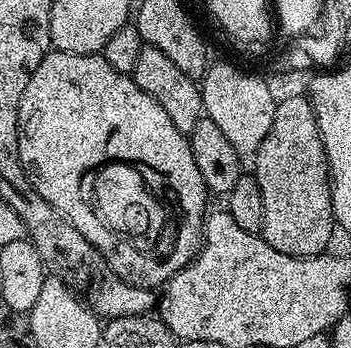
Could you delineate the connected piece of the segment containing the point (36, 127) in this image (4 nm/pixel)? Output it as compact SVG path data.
M55 49L49 51L46 57L42 57L42 65L32 71L18 109L18 157L30 185L39 195L46 197L46 201L50 201L54 209L66 212L73 221L79 220L80 175L84 172L84 167L92 167L92 163L100 163L100 159L108 159L108 155L120 155L120 159L136 159L139 163L146 164L157 179L176 183L176 196L184 223L180 223L178 261L172 268L176 272L181 271L200 254L204 220L209 210L208 199L210 200L206 181L202 181L198 165L194 165L194 153L188 144L188 136L175 128L174 121L166 117L166 109L162 109L162 105L158 105L158 101L154 101L150 93L138 89L131 74L114 69L114 65L110 65L103 54L79 55Z

